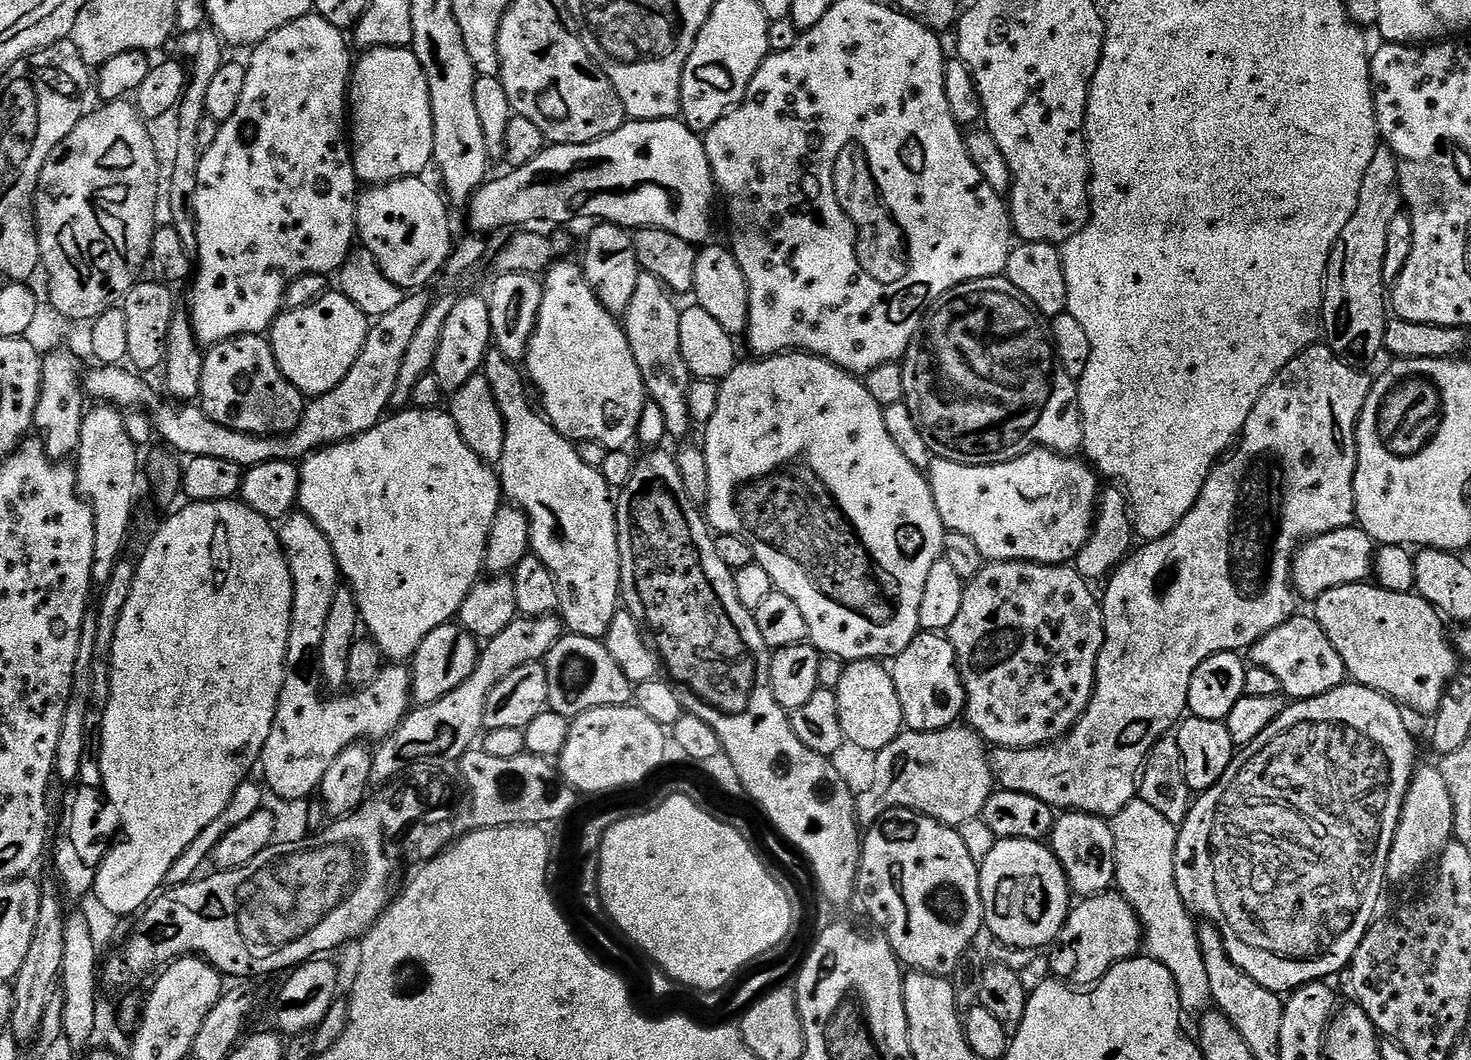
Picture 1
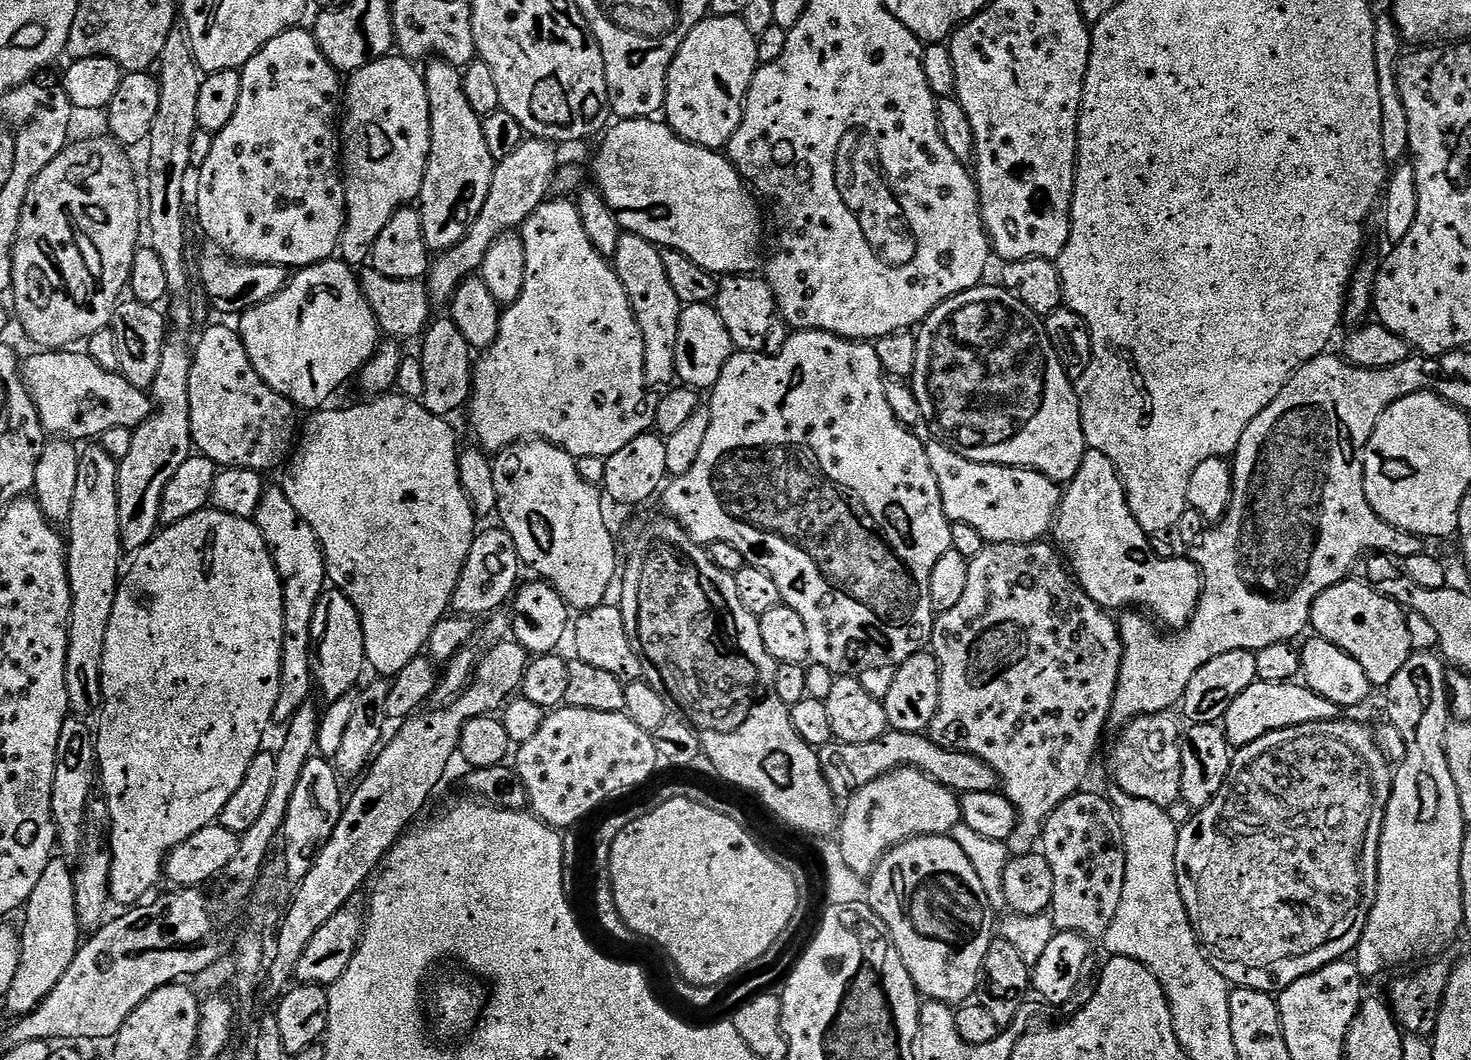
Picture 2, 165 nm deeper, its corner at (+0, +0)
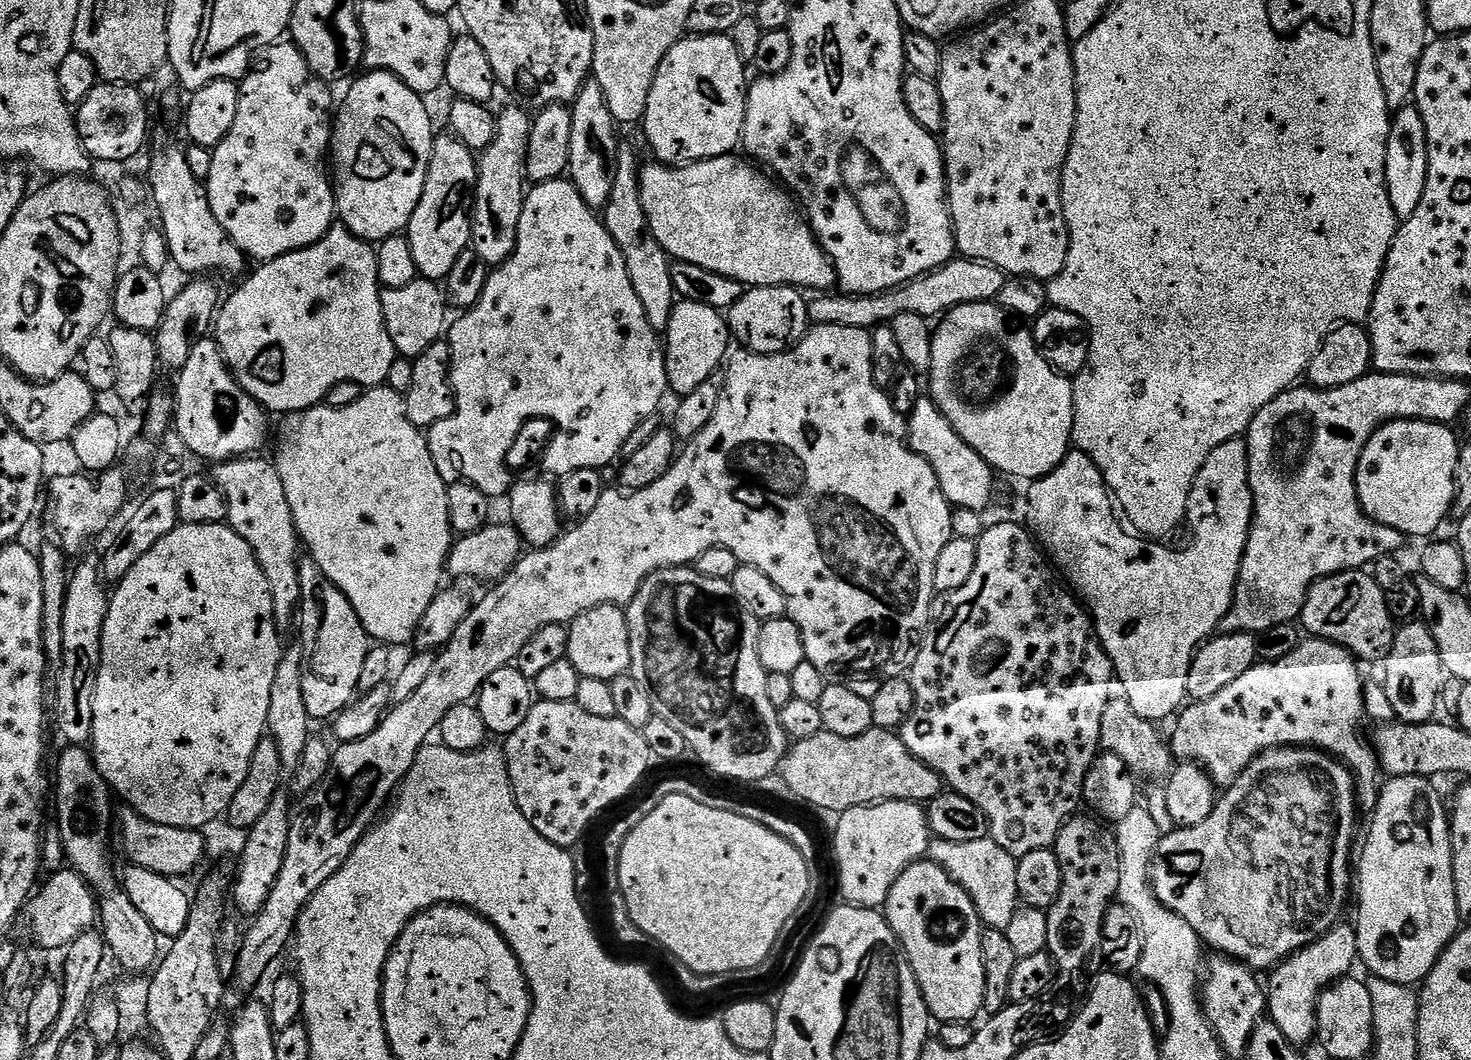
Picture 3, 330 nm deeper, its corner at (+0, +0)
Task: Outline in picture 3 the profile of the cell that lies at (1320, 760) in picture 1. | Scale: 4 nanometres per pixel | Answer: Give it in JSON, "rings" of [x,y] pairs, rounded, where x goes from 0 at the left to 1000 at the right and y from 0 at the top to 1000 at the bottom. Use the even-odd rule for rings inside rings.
{"rings":[[[879,704],[878,706],[867,706],[859,709],[842,735],[831,744],[827,754],[825,764],[820,775],[814,775],[814,779],[799,781],[797,786],[789,788],[786,805],[783,810],[783,839],[786,846],[798,862],[806,866],[809,874],[816,883],[819,892],[821,891],[827,900],[837,902],[844,909],[848,909],[852,915],[864,915],[871,909],[876,902],[879,902],[889,891],[893,891],[899,885],[909,872],[912,871],[914,856],[916,853],[916,841],[920,838],[920,800],[919,792],[922,789],[922,766],[923,767],[923,748],[918,725],[908,716],[908,713],[898,709],[897,706]]]}

